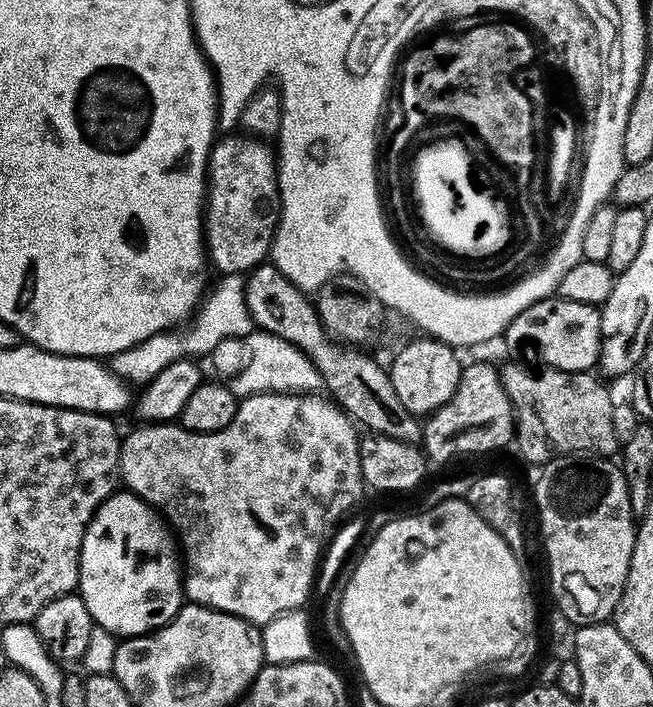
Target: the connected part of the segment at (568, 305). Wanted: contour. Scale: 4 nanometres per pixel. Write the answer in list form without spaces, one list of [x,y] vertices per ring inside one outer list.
[[[545,298],[526,304],[520,313],[507,321],[506,336],[512,344],[533,340],[543,362],[559,372],[586,372],[597,367],[600,358],[600,308],[586,302]]]

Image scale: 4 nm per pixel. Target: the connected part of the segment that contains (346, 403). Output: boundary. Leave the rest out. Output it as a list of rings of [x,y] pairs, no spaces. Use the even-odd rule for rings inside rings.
[[[265,262],[259,264],[257,268],[253,268],[244,276],[244,285],[246,286],[246,306],[250,310],[253,325],[259,331],[269,332],[272,336],[282,338],[293,344],[298,350],[306,353],[308,361],[318,370],[323,391],[335,403],[339,404],[344,409],[344,413],[352,417],[357,425],[368,428],[366,430],[375,435],[394,438],[395,441],[402,441],[407,444],[419,445],[423,441],[421,421],[410,414],[406,410],[406,406],[402,406],[402,401],[394,391],[394,382],[390,382],[388,377],[388,368],[385,365],[380,365],[374,357],[367,356],[364,353],[367,351],[346,344],[337,344],[322,326],[320,315],[316,313],[315,303],[309,298],[309,295],[298,286],[294,286],[290,282],[290,278],[286,278],[277,270],[275,264]]]

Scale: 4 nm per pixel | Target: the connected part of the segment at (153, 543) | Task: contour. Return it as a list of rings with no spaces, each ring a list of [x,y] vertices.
[[[117,490],[110,498],[106,498],[106,502],[98,506],[82,538],[78,594],[82,602],[86,602],[86,610],[90,610],[93,625],[105,628],[117,638],[154,632],[163,624],[170,623],[180,611],[185,595],[182,583],[182,556],[178,551],[177,537],[173,529],[166,526],[160,513],[141,496],[127,490]]]

